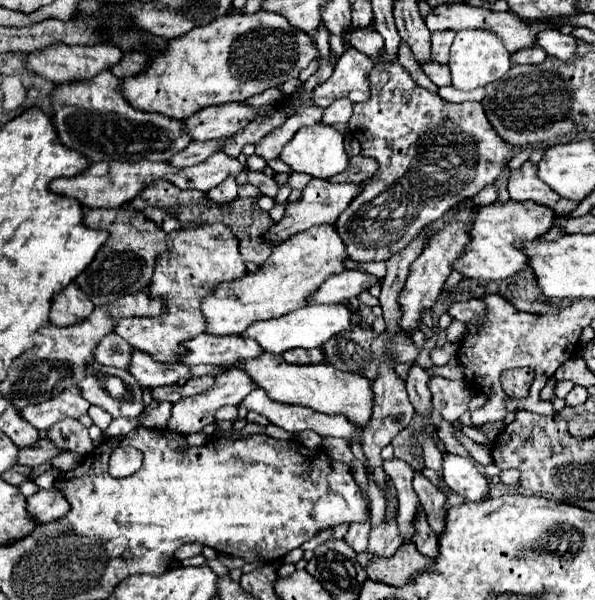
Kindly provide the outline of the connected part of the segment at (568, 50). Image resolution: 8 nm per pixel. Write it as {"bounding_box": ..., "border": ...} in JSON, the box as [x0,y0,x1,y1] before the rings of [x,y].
{"bounding_box":[537,30,577,60],"border":[[[547,30],[539,34],[537,44],[559,60],[575,60],[577,58],[577,38],[573,34],[561,34],[559,30]]]}

